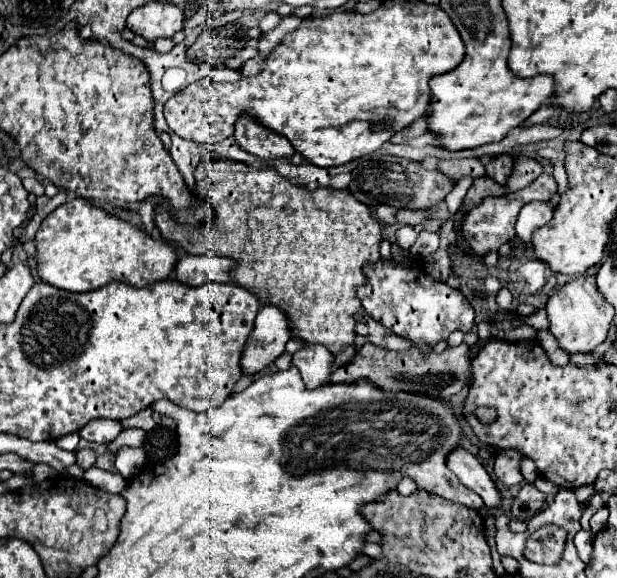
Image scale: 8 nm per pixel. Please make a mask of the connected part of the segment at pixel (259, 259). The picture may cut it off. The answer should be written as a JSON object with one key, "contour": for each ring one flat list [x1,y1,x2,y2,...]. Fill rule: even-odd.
{"contour":[[202,161,194,169,196,195,212,205,216,213,214,223,196,225,194,229,200,233,180,233,178,229,178,233,164,233,162,237,192,255,224,255,236,259,240,265,232,273,234,283,254,293,262,305,270,303,280,307,290,317,294,333,308,345,324,345,336,357,334,367,340,367,356,353,352,317,362,307,356,297,356,287,366,281,362,273,364,261,380,259,380,223,372,217,370,207,358,203,346,189,318,187,308,191,278,175,272,167,264,167,254,175,252,181,250,167,240,161]]}

